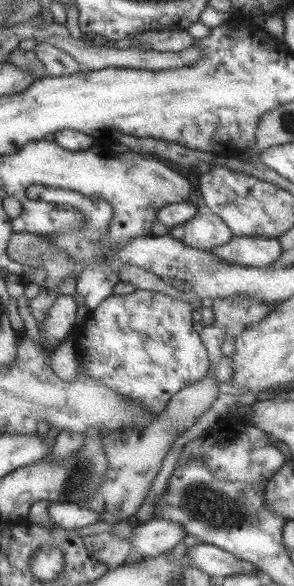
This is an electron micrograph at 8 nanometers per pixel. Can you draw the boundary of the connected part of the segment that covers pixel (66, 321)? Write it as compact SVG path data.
M60 295L56 305L48 310L46 321L42 321L42 328L46 330L48 342L52 348L57 349L64 344L72 330L77 327L76 318L80 312L80 304L76 302L75 295Z

